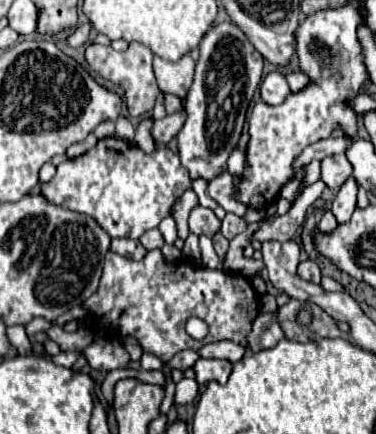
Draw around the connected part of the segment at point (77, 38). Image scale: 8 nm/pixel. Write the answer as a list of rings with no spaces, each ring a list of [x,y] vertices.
[[[82,24],[82,26],[76,26],[68,38],[66,38],[66,44],[72,46],[72,48],[78,48],[82,46],[86,40],[88,40],[88,32],[90,32],[90,24]]]

